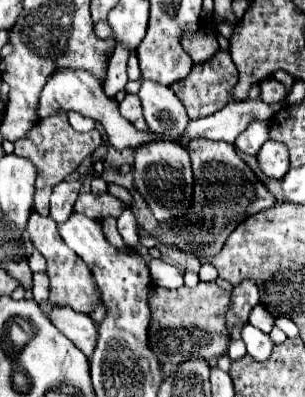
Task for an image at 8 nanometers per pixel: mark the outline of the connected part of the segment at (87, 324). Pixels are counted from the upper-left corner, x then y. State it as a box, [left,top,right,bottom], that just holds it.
[49,308,97,356]

